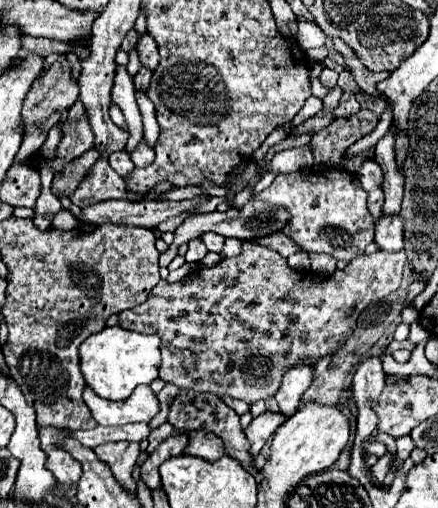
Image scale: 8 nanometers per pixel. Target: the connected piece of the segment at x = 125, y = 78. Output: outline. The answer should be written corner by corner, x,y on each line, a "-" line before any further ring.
115,63
115,77
113,77
113,89
111,89
111,99
113,103
121,109
129,139
127,139
127,153
133,153
139,141
143,139
143,123
141,123
141,113
135,103
135,85
133,85
133,75
127,73
125,65

